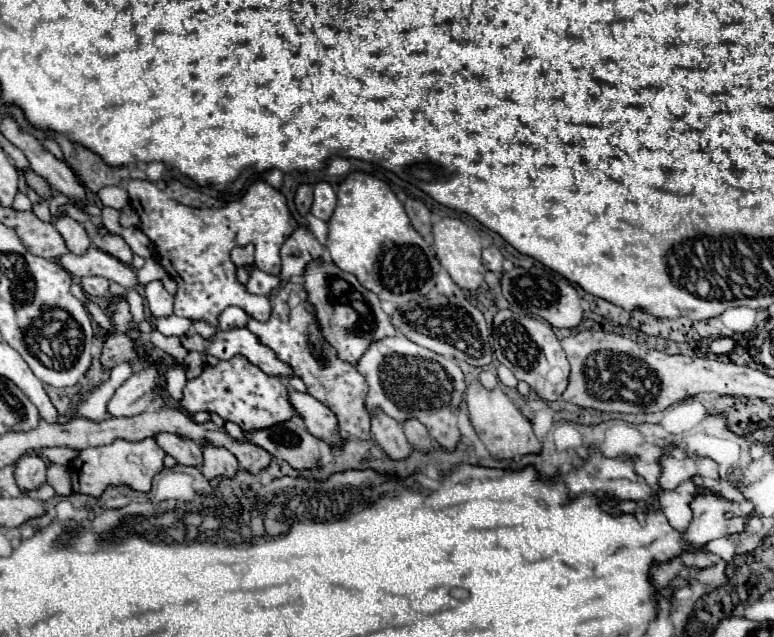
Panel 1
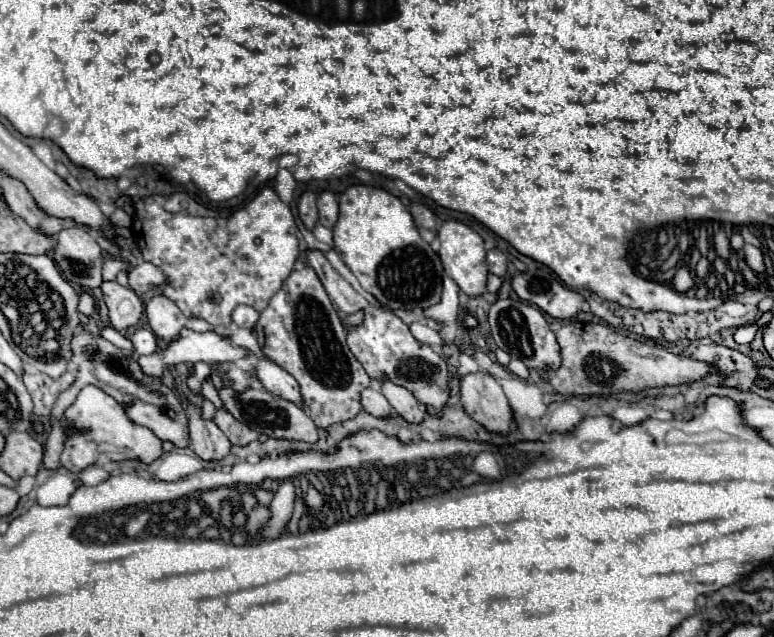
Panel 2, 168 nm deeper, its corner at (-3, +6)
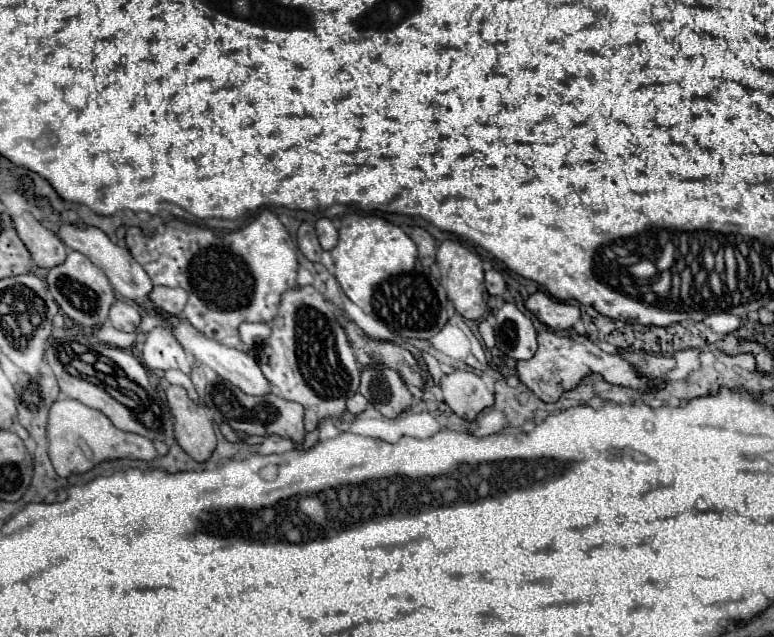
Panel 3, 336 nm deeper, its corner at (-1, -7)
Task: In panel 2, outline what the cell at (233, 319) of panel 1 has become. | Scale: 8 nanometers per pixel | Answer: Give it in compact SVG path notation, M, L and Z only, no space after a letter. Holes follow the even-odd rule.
M237 306L233 312L233 322L241 328L253 328L259 320L259 312L251 306Z

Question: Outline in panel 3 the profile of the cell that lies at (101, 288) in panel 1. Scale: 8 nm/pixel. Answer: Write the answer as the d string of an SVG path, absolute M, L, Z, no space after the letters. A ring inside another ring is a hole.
M117 299L117 303L113 303L113 307L109 309L109 321L111 321L111 325L115 329L129 333L129 331L133 331L139 325L141 315L131 303Z

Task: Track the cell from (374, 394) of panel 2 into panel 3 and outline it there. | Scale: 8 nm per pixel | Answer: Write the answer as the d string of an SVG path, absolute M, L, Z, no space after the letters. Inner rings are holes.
M357 393L355 397L351 397L349 401L347 401L347 409L353 413L353 415L359 415L359 413L363 413L365 409L367 409L367 405L369 405L369 401L361 395L361 393Z

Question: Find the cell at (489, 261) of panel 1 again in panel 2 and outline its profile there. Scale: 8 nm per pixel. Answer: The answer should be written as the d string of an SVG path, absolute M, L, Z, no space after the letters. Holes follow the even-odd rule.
M489 250L487 252L487 264L489 264L489 272L503 278L507 272L507 258L503 256L503 252L499 250Z

